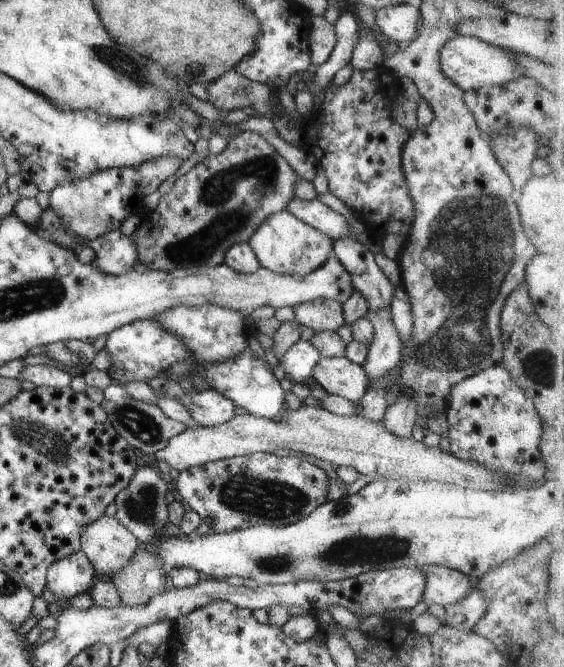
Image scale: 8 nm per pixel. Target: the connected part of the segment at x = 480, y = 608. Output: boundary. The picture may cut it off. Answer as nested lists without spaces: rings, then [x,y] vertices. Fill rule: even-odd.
[[[472,589],[466,594],[466,598],[462,598],[456,604],[448,604],[444,609],[444,625],[454,630],[472,631],[474,624],[482,620],[484,612],[488,612],[488,602],[482,592]]]

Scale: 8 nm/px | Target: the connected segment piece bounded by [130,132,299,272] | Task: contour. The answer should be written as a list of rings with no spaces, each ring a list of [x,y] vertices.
[[[241,132],[235,138],[228,141],[226,148],[216,155],[210,155],[204,162],[195,165],[190,171],[180,177],[174,183],[174,187],[168,194],[161,196],[159,204],[154,210],[146,211],[144,216],[141,216],[141,223],[138,228],[131,234],[130,238],[133,238],[134,244],[136,244],[136,250],[138,250],[138,262],[146,264],[151,271],[172,271],[176,269],[190,268],[192,266],[218,266],[224,264],[224,256],[226,251],[234,245],[240,243],[247,243],[248,239],[256,230],[258,226],[268,218],[271,214],[283,211],[285,206],[288,206],[288,202],[295,197],[294,188],[298,184],[298,174],[294,172],[294,169],[286,162],[285,158],[282,158],[276,149],[255,132]]]

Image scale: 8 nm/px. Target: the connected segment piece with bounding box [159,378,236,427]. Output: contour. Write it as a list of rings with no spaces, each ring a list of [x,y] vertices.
[[[169,378],[165,379],[164,389],[159,392],[180,400],[190,412],[193,423],[200,426],[218,426],[236,415],[236,404],[212,389],[185,393],[176,381]]]

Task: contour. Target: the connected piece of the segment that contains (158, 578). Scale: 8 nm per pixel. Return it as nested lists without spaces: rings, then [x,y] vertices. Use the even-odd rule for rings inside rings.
[[[138,549],[134,558],[111,578],[124,605],[146,606],[153,596],[170,586],[163,561],[156,553]]]

